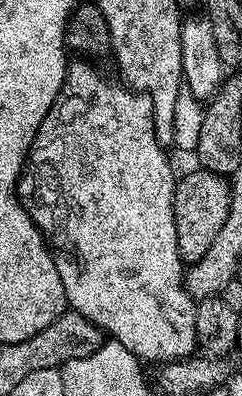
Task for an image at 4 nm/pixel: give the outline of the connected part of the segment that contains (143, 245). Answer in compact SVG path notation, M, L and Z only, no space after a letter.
M68 62L67 76L63 78L61 89L33 137L31 149L27 153L25 173L19 176L17 198L29 213L32 221L39 226L39 232L43 234L47 246L51 249L51 257L55 260L55 268L61 277L61 285L65 285L65 297L70 310L85 317L100 331L110 336L114 342L125 345L125 349L129 349L139 360L146 361L148 364L151 362L155 363L154 365L162 365L173 363L176 359L190 359L197 351L197 317L195 316L197 303L187 294L187 288L184 286L185 267L177 249L177 227L173 217L173 197L177 174L175 175L166 153L163 152L166 150L155 137L151 102L147 95L132 91L122 82L114 83L113 80L98 75L91 68L94 66L90 62L79 62L83 63Z

